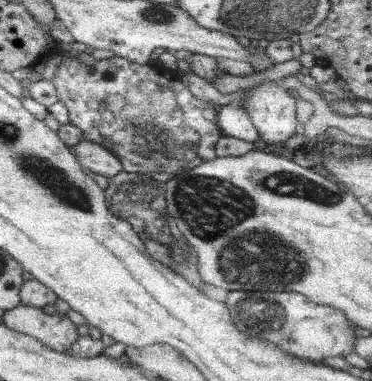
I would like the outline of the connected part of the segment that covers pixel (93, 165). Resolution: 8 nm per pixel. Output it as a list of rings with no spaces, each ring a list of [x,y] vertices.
[[[82,139],[76,146],[76,158],[82,167],[89,168],[96,173],[111,179],[122,172],[121,160],[106,147],[95,142]]]

